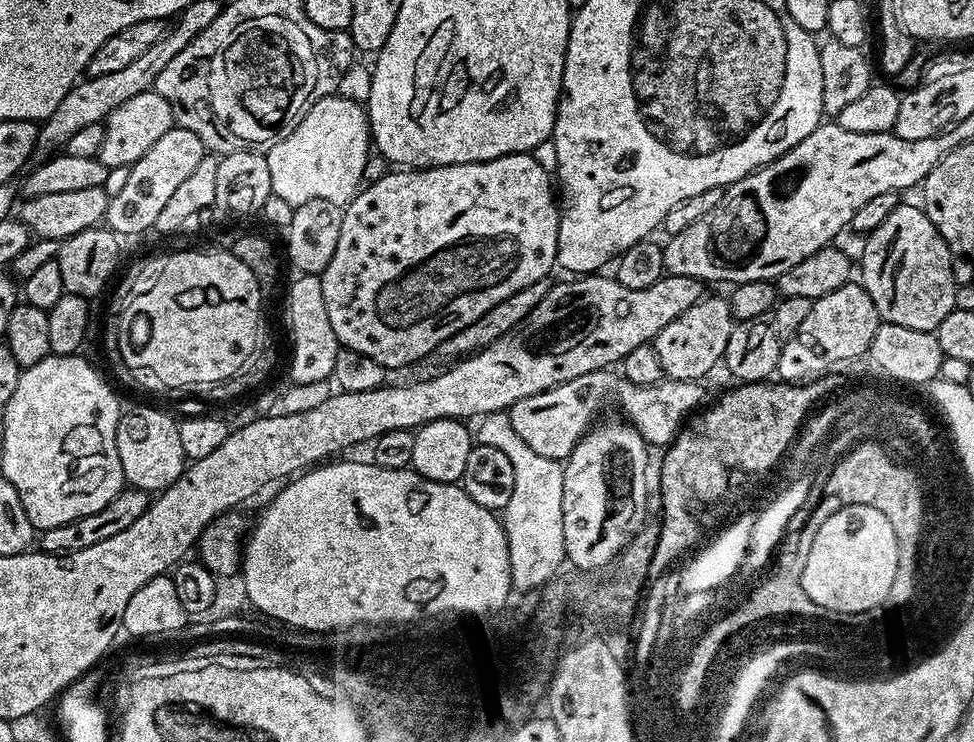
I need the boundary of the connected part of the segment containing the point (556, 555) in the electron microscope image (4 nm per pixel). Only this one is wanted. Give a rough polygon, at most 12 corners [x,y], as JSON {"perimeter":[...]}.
{"perimeter":[[507,411],[475,429],[514,465],[502,510],[512,583],[540,590],[565,557],[563,472]]}

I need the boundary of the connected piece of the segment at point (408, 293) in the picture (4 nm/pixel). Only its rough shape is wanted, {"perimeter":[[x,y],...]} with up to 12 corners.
{"perimeter":[[527,152],[392,170],[319,275],[337,342],[431,357],[557,267]]}

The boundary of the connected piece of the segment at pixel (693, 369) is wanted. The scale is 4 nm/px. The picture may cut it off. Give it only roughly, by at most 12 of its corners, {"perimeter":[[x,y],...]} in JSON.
{"perimeter":[[708,294],[654,343],[665,377],[703,381],[733,327]]}

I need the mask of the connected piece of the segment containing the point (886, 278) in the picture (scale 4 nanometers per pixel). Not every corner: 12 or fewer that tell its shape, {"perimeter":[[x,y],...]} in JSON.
{"perimeter":[[907,202],[867,233],[858,280],[881,321],[935,332],[954,253]]}

